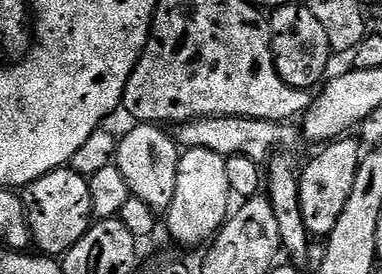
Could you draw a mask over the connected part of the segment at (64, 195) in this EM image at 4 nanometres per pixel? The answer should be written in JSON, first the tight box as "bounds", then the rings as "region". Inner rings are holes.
{"bounds":[21,166,94,256],"region":[[[68,166],[36,178],[36,182],[26,185],[21,197],[22,205],[26,207],[26,221],[33,247],[48,256],[65,256],[72,246],[76,246],[76,242],[80,242],[80,238],[84,238],[94,220],[89,179],[76,174],[76,170]]]}

